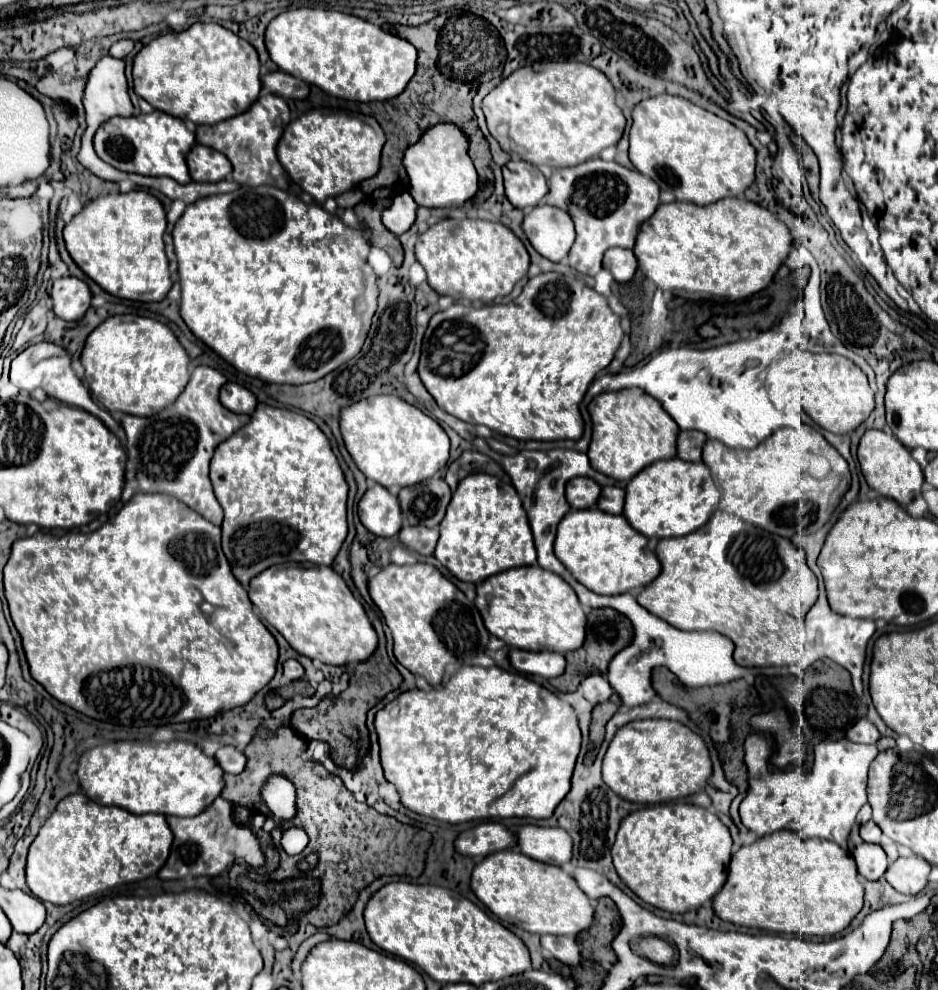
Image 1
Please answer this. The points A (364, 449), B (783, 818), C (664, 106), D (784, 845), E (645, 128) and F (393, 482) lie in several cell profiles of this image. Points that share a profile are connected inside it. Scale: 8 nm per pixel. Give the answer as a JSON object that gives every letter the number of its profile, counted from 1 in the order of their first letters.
{"A":1,"B":2,"C":3,"D":4,"E":3,"F":1}

